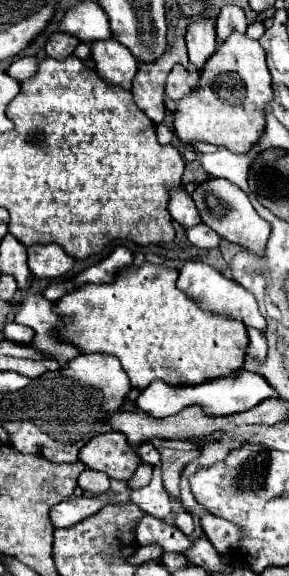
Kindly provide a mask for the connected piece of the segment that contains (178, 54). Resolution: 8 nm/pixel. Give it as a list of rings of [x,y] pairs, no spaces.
[[[175,37],[167,51],[153,63],[139,63],[137,79],[133,81],[133,99],[137,107],[157,125],[165,115],[165,75],[175,67],[183,65],[186,69],[190,62],[185,47],[185,37]]]

